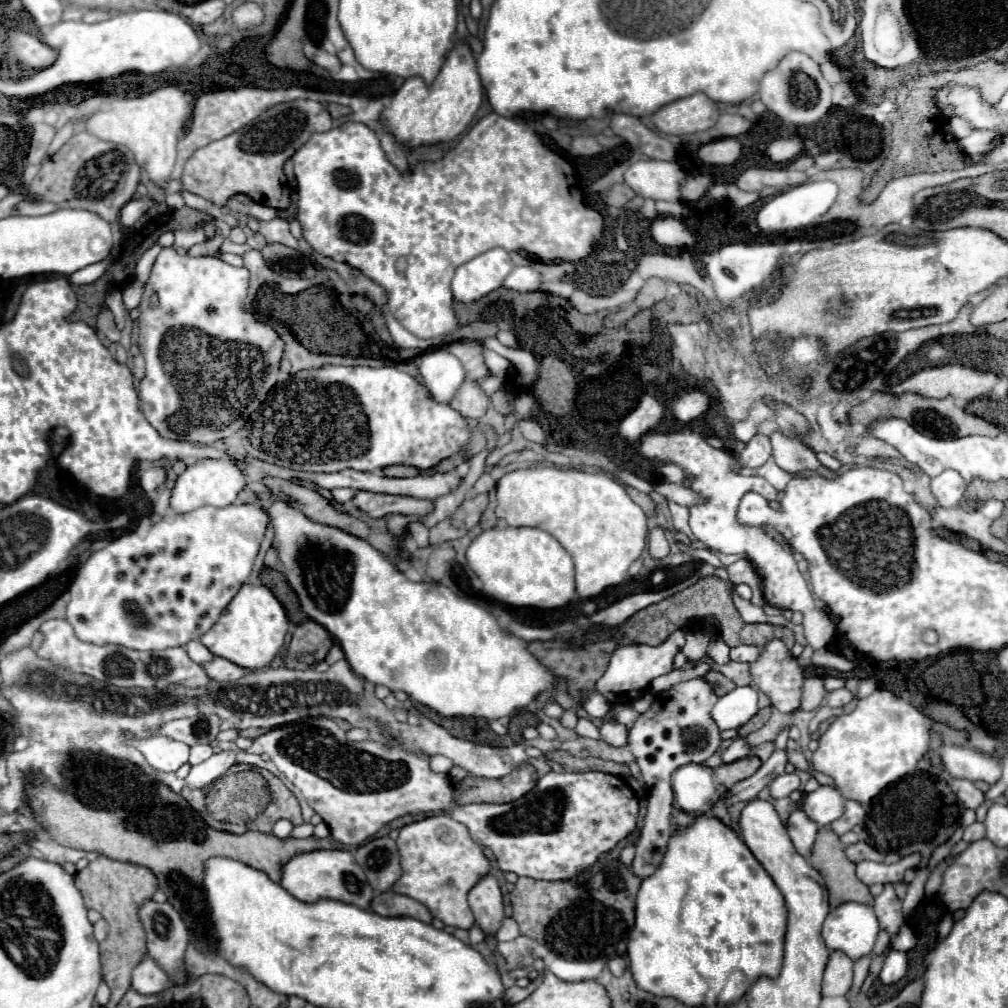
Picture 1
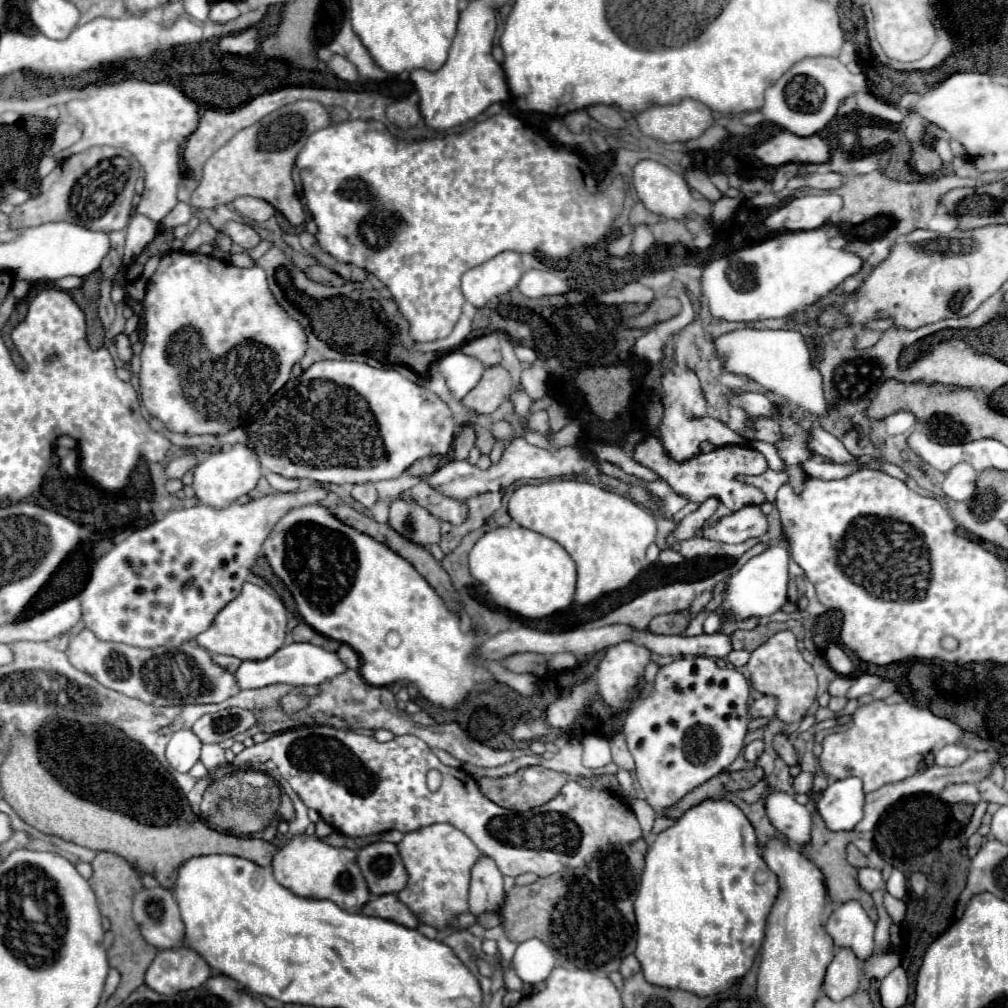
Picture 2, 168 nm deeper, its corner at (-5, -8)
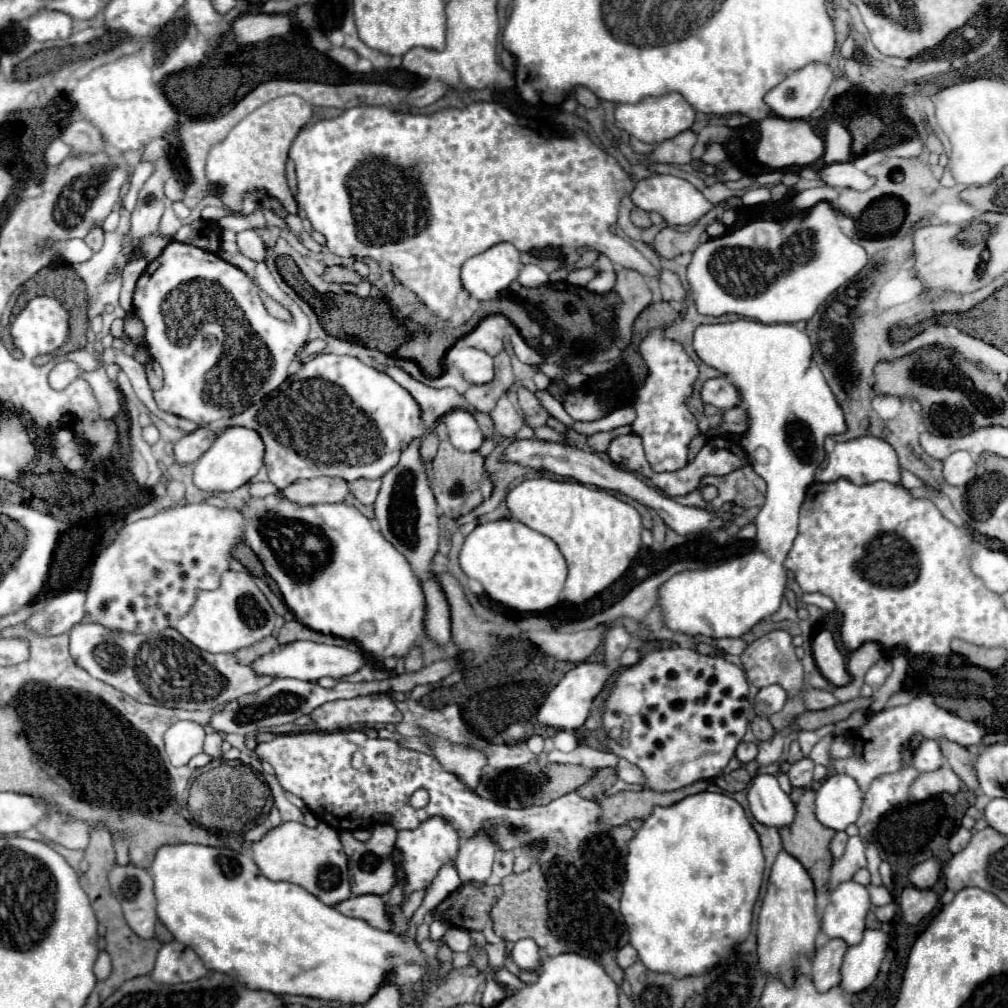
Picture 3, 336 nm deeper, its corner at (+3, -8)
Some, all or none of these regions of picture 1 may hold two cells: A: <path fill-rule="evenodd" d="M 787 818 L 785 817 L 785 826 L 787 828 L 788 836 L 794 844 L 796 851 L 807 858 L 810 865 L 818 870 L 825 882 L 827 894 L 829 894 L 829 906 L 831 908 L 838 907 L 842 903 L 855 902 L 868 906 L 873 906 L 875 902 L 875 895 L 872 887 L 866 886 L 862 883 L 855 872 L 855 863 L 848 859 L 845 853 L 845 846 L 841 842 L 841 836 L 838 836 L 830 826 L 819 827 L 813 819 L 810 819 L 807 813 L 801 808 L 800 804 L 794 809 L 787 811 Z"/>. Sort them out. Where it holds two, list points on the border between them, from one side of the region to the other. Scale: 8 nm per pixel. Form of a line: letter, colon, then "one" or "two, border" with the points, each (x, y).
A: two, border (819, 827), (814, 835), (808, 858)

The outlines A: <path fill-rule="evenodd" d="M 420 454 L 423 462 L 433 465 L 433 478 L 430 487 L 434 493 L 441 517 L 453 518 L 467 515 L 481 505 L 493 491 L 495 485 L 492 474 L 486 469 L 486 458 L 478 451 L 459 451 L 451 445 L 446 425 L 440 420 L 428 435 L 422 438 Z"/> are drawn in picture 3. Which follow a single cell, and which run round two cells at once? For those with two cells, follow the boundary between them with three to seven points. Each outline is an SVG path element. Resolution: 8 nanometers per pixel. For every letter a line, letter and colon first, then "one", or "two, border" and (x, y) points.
A: two, border (433, 429), (438, 436), (439, 443), (435, 456), (431, 461)

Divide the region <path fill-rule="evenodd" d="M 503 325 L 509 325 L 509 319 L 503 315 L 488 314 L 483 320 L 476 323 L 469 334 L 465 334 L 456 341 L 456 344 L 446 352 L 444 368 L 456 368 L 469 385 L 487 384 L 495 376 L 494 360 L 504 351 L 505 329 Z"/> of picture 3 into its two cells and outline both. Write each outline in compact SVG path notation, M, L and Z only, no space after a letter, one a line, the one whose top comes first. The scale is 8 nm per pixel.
M490 313L476 323L469 334L458 339L455 345L458 348L480 349L497 359L501 355L497 353L504 351L505 329L503 329L503 325L509 325L507 317Z
M452 346L444 357L444 368L456 368L469 385L487 384L495 376L494 357L477 348Z

